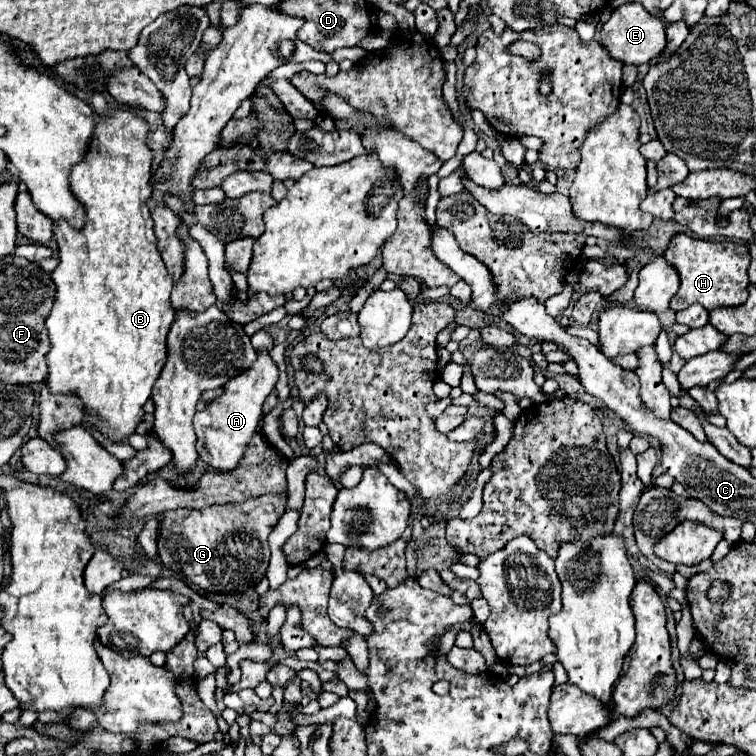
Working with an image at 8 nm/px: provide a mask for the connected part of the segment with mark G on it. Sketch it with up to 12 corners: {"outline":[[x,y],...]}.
{"outline":[[286,494],[164,512],[166,570],[254,592]]}

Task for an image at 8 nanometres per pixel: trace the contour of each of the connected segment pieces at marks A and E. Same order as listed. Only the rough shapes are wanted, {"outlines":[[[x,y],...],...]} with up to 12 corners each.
{"outlines":[[[258,360],[238,374],[194,430],[200,460],[234,470],[276,390],[278,366]],[[622,4],[600,44],[624,64],[646,64],[666,46],[664,22]]]}

